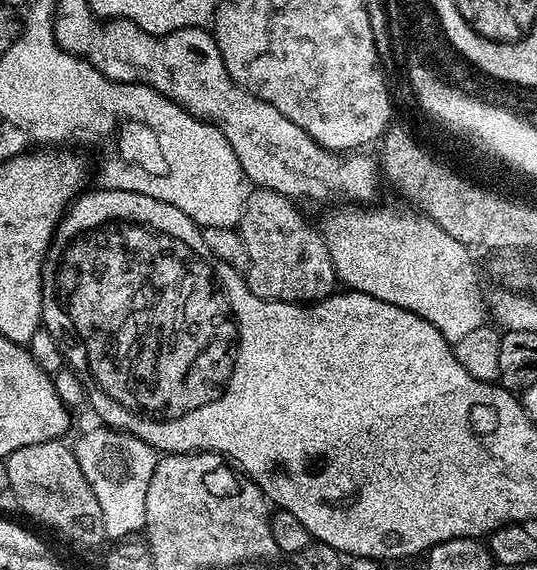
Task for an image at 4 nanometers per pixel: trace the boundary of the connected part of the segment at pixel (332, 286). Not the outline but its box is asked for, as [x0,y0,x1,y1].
[237,188,337,305]

